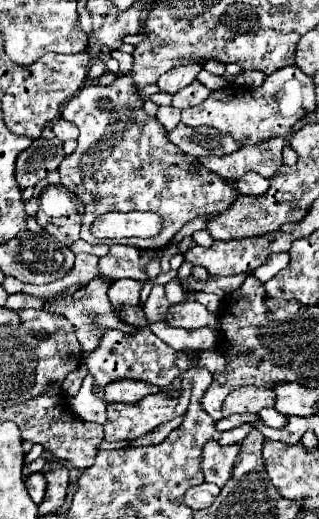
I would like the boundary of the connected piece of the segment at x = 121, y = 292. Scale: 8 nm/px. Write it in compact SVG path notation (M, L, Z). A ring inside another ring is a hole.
M115 280L109 286L109 300L111 304L139 304L139 294L141 294L143 282L137 280Z

